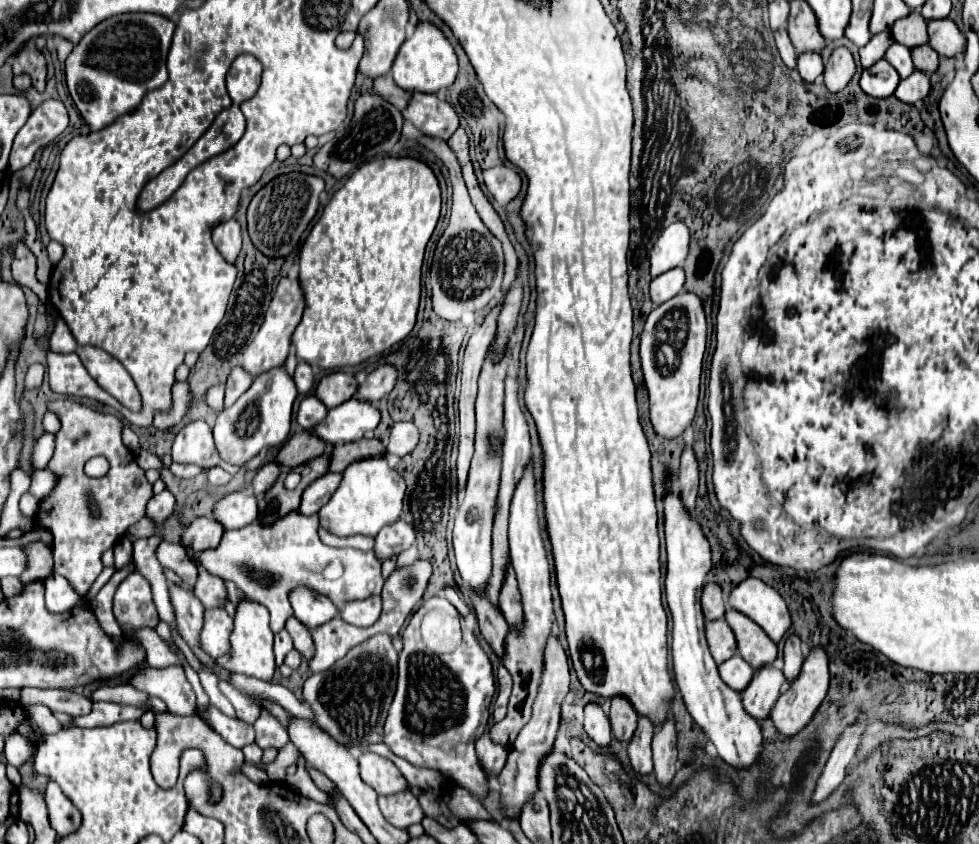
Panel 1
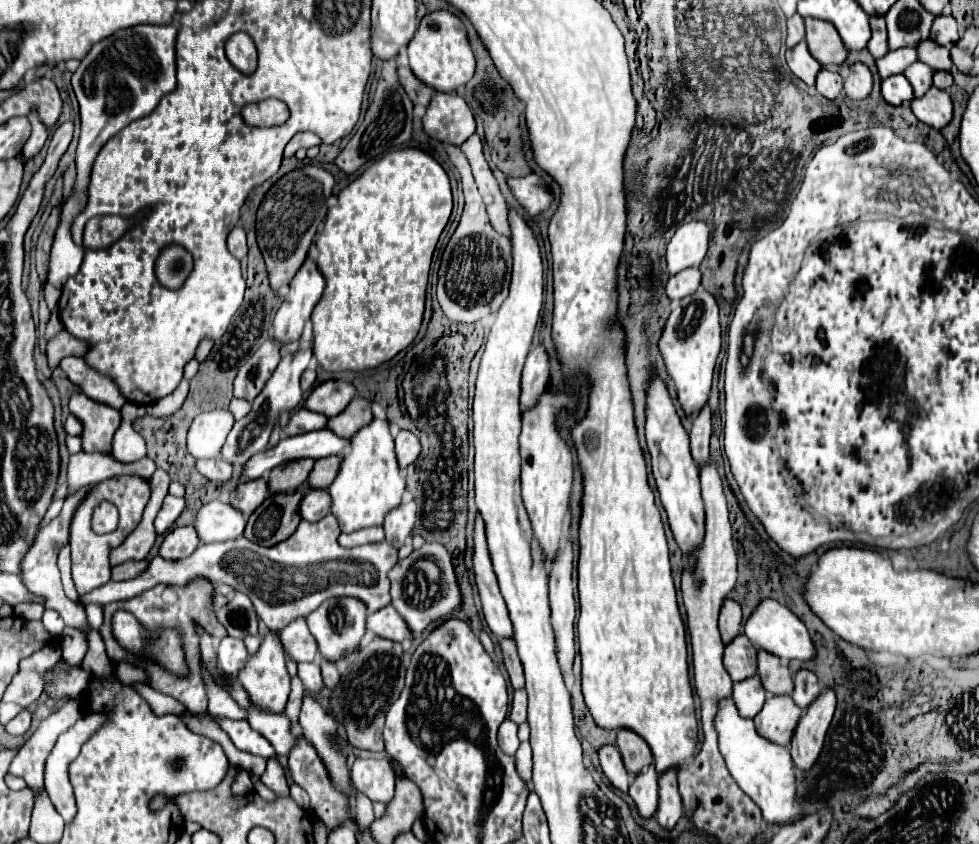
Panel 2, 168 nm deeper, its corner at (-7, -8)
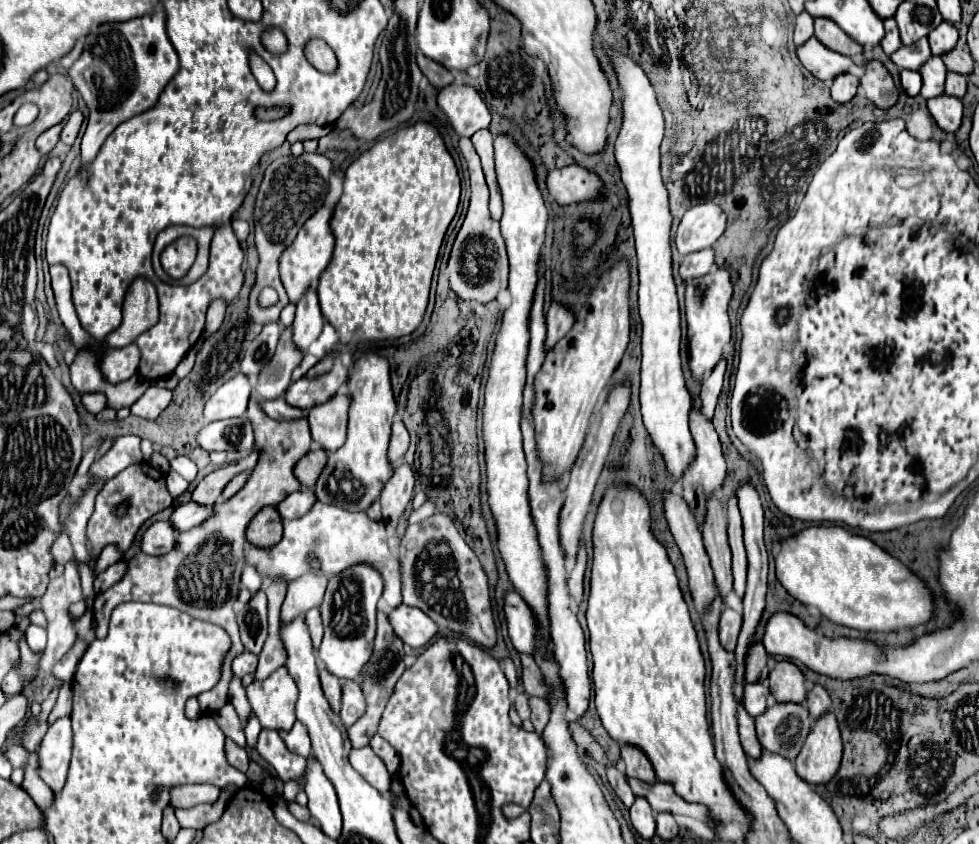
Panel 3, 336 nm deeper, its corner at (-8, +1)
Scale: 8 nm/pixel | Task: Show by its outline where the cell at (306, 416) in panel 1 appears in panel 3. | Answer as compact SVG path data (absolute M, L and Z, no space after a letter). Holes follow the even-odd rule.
M274 399L274 401L262 401L262 409L266 411L268 417L276 421L296 421L306 417L306 411L288 405L284 399Z

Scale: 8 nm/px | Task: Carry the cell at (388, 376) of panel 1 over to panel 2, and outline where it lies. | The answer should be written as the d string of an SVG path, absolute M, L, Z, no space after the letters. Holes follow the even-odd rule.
M357 398L357 400L351 400L349 406L341 414L331 416L325 428L329 428L341 438L351 438L353 432L357 432L363 424L369 424L371 418L373 418L371 402Z

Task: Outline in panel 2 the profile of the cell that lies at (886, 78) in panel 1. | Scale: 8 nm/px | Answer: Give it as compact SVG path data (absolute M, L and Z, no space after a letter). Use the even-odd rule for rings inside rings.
M905 76L885 78L881 84L881 92L883 92L883 98L893 106L901 106L903 102L911 102L915 98L913 88Z

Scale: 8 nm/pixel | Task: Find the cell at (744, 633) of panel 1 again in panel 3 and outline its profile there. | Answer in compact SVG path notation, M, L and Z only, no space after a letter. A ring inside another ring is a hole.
M792 661L774 663L774 669L768 675L768 683L776 701L802 703L806 699L804 675Z

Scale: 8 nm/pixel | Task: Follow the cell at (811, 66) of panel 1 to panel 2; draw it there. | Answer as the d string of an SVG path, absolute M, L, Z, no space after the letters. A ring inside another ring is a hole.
M823 68L823 72L819 72L819 82L817 82L817 90L827 98L827 100L835 100L841 90L843 90L843 78L835 72L829 72Z

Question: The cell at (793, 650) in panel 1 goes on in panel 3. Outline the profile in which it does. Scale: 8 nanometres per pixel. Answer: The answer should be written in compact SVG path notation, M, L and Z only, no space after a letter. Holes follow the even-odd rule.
M812 685L812 689L806 695L806 709L814 719L818 719L822 713L830 711L830 697L822 685Z

